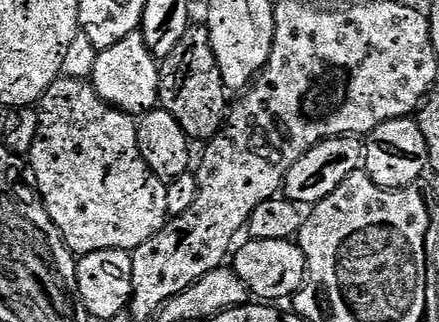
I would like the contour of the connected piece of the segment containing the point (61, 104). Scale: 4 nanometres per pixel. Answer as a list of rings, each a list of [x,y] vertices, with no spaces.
[[[60,77],[55,80],[53,85],[49,85],[49,89],[44,93],[43,98],[37,104],[37,112],[39,115],[39,128],[37,129],[36,141],[29,154],[31,161],[31,171],[35,174],[33,178],[34,186],[39,192],[39,196],[43,199],[43,204],[47,207],[49,217],[55,222],[57,230],[63,235],[63,239],[67,244],[68,250],[74,252],[76,256],[82,257],[93,253],[94,251],[126,251],[128,253],[135,250],[145,241],[149,241],[149,237],[153,237],[159,232],[164,225],[169,222],[169,208],[167,206],[168,184],[160,179],[158,175],[152,171],[144,159],[141,149],[139,148],[139,128],[136,120],[132,118],[128,112],[120,111],[118,107],[111,106],[95,92],[94,87],[86,78],[83,79],[67,79],[68,77]]]

